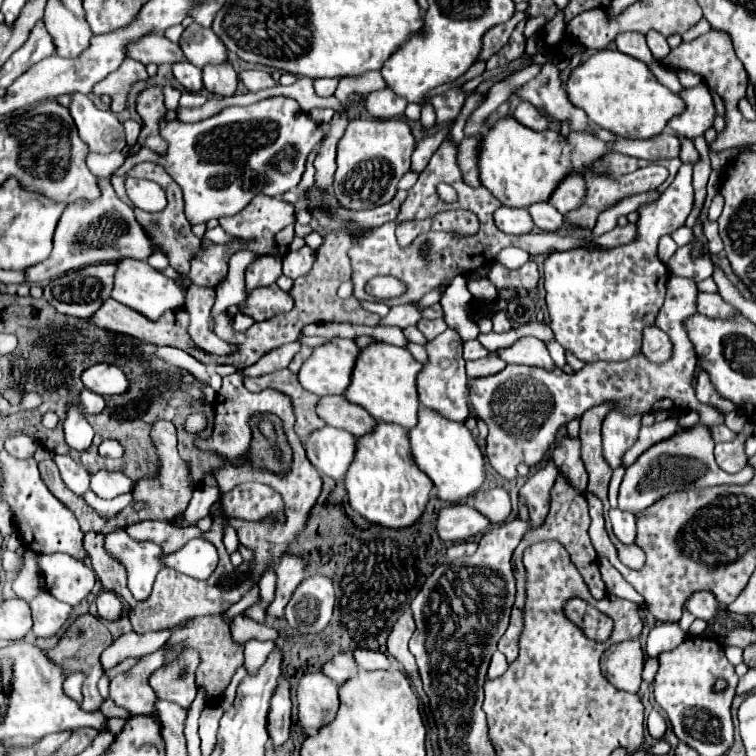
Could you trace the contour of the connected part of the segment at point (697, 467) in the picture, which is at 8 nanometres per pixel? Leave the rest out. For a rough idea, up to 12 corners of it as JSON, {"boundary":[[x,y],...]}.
{"boundary":[[706,424],[656,442],[620,484],[618,508],[646,494],[746,484],[754,470],[720,470]]}

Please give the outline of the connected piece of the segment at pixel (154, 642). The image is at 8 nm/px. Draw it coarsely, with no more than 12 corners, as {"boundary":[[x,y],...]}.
{"boundary":[[172,630],[136,634],[114,640],[102,654],[108,670],[132,656],[146,656],[166,644]]}

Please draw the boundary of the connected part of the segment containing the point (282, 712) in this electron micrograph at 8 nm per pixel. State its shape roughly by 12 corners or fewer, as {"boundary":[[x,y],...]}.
{"boundary":[[280,680],[268,714],[274,746],[290,738],[290,682]]}

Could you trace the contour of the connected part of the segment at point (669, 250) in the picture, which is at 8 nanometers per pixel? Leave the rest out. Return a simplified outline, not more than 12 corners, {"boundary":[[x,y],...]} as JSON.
{"boundary":[[662,236],[658,243],[658,257],[667,263],[676,252],[672,236]]}

